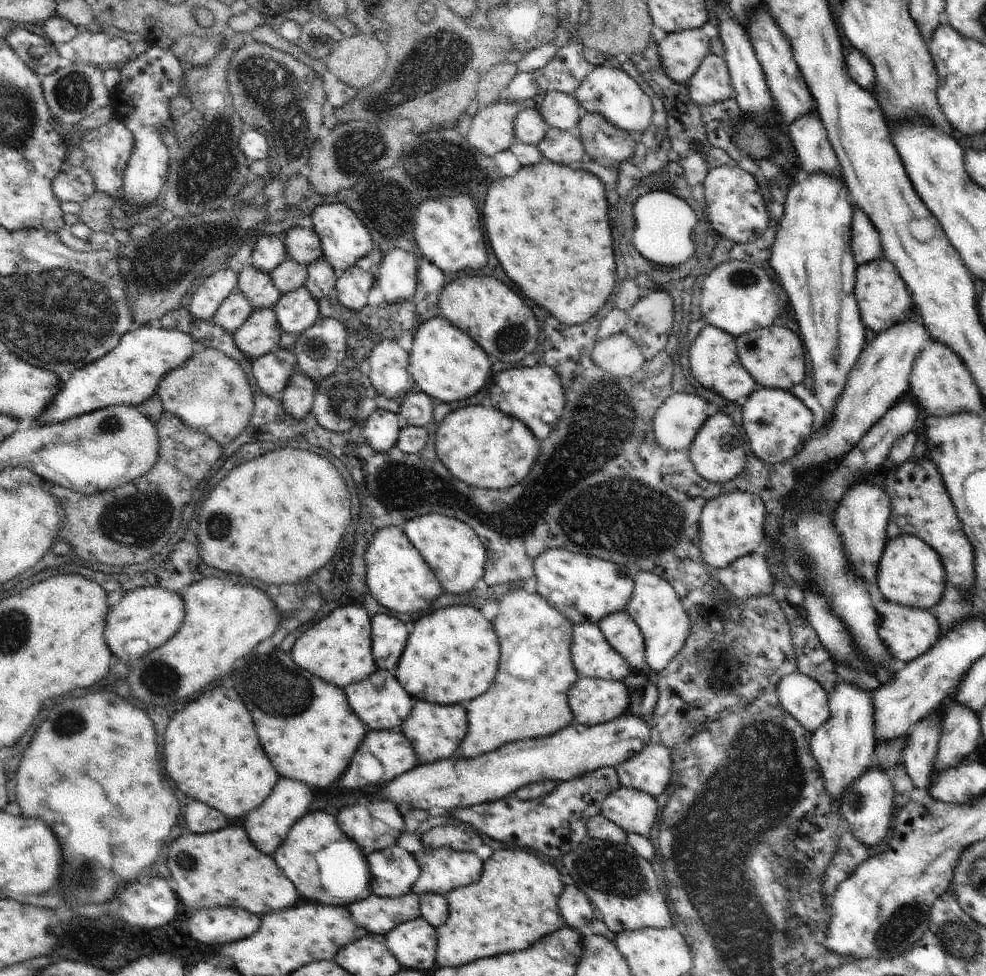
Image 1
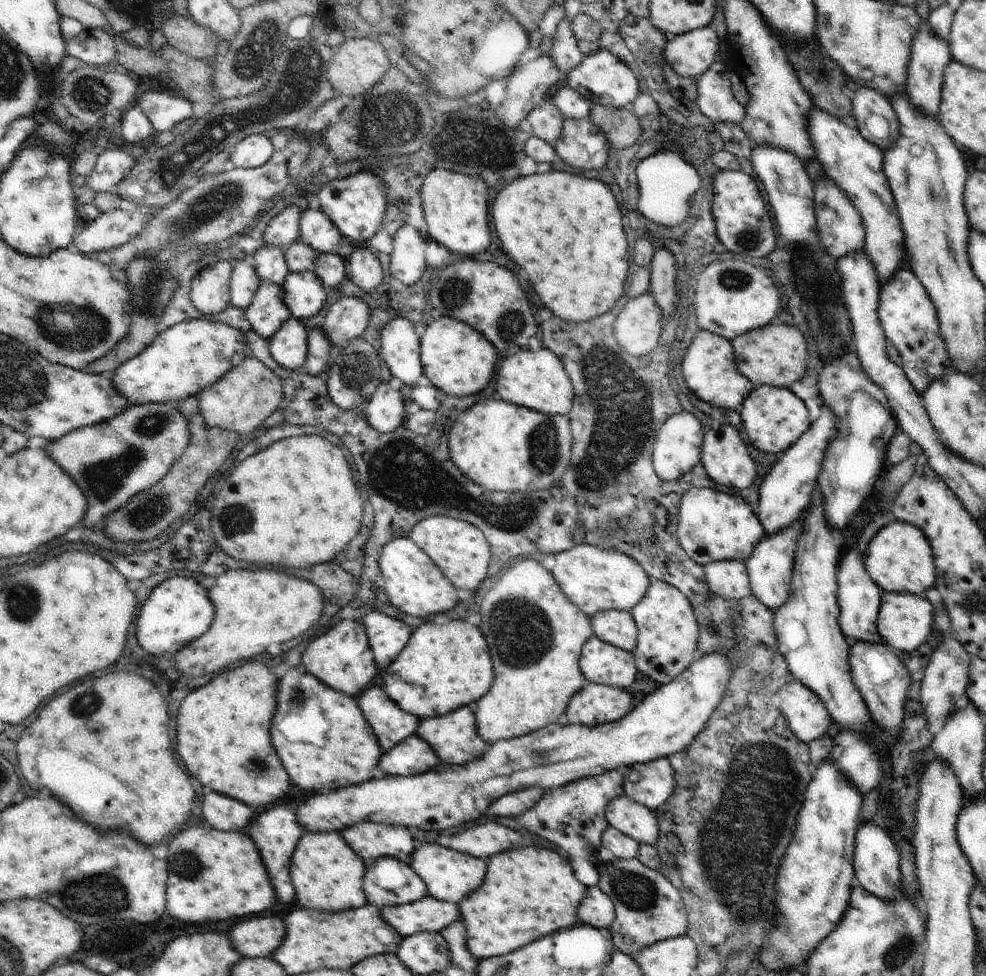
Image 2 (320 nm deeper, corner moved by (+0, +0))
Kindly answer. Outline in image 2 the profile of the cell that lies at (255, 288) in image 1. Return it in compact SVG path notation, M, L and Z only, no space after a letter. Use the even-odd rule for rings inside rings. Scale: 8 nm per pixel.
M264 244L251 258L254 270L261 282L268 280L278 286L284 284L289 274L285 262L285 251L272 244Z

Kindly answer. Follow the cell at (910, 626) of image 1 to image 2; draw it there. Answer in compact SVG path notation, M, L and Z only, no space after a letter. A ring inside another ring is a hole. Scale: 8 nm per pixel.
M882 592L882 603L877 615L877 630L884 644L900 652L914 652L933 636L933 608L925 596Z

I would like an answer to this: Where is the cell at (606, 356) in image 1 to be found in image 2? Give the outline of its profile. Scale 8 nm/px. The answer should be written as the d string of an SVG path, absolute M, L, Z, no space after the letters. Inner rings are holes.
M652 292L631 299L616 316L613 335L630 356L644 356L657 348L666 320Z

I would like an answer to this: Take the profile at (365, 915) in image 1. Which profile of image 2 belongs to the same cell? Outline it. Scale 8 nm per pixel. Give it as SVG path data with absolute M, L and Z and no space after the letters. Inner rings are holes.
M427 895L411 904L382 907L380 916L404 937L425 931L440 932L448 924L459 920L460 912L458 905Z

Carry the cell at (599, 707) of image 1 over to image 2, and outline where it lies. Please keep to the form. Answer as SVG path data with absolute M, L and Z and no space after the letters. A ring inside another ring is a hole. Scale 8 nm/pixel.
M588 682L572 696L565 714L570 724L599 726L631 712L631 700L626 689Z

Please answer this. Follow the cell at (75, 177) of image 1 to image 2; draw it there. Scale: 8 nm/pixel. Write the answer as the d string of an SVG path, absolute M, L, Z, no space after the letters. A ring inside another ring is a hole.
M108 146L104 147L104 150L99 152L92 174L87 177L88 182L85 187L91 188L97 194L101 191L113 190L122 178L126 178L130 168L134 168L136 160L135 153L130 149L113 150Z

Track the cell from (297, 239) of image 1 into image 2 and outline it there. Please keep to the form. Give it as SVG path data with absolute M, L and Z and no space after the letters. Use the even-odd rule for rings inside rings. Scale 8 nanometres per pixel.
M307 208L301 212L299 221L300 237L310 248L319 253L333 253L340 250L344 238L330 218L321 210Z

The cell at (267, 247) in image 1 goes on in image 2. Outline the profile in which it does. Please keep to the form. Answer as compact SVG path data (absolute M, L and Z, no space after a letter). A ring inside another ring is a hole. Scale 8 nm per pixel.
M294 204L284 208L278 216L274 216L265 229L264 244L272 244L283 250L290 247L300 237L299 221L301 210Z

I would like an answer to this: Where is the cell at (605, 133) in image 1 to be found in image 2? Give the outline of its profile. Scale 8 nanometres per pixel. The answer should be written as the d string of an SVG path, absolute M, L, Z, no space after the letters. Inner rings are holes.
M596 104L586 120L598 126L606 134L611 145L611 153L632 146L642 134L638 118L633 114L631 107L618 110Z

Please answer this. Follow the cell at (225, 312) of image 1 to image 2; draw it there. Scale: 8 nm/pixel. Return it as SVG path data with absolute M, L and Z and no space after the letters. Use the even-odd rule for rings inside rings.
M251 259L234 262L230 276L230 305L238 310L246 310L252 304L252 298L261 284Z

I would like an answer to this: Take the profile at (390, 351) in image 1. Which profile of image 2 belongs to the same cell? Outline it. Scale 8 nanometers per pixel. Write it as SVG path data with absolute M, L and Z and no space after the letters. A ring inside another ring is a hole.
M398 317L384 326L380 336L380 356L386 362L390 373L406 385L415 387L423 374L420 354L420 338L415 332L416 324L408 318Z

